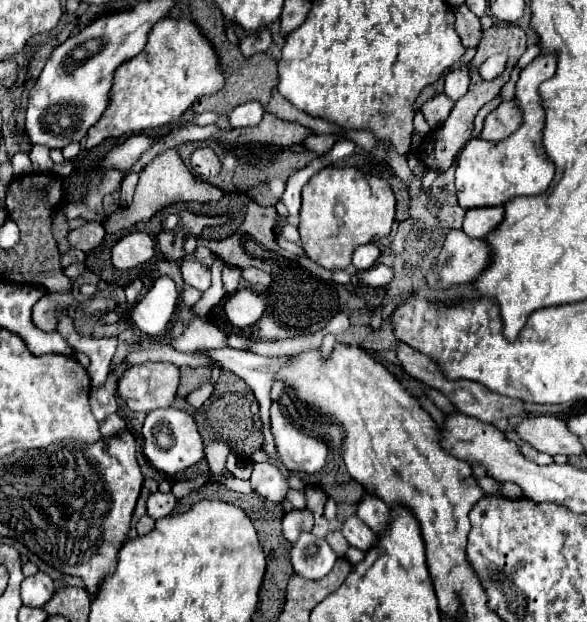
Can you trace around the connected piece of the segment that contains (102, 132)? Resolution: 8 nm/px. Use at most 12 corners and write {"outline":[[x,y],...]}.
{"outline":[[191,20],[117,68],[85,148],[175,122],[225,84]]}

